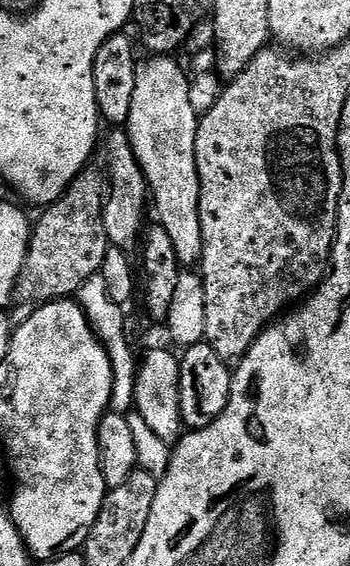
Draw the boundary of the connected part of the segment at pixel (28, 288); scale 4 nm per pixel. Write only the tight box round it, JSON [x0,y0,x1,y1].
[17,169,109,305]

